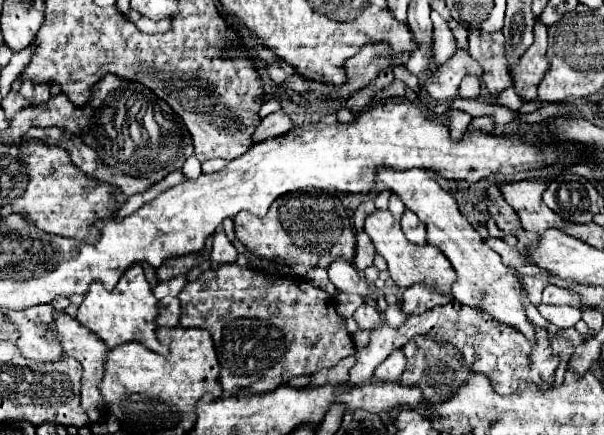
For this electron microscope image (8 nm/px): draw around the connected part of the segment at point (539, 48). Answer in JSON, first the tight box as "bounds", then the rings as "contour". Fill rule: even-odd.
{"bounds":[509,19,549,101],"contour":[[[537,19],[533,45],[525,51],[525,55],[521,55],[521,59],[517,61],[517,67],[509,67],[515,91],[525,101],[531,101],[537,97],[537,85],[541,83],[545,71],[549,69],[545,51],[547,51],[547,27]]]}

